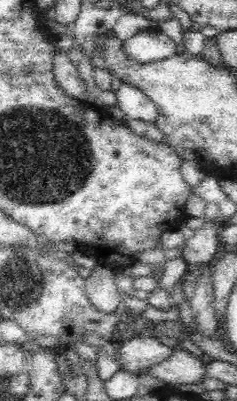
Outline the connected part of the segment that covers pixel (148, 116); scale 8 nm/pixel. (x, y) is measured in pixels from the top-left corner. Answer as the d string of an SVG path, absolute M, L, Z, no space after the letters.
M122 83L116 91L117 104L130 120L153 123L157 118L155 103L136 84Z

